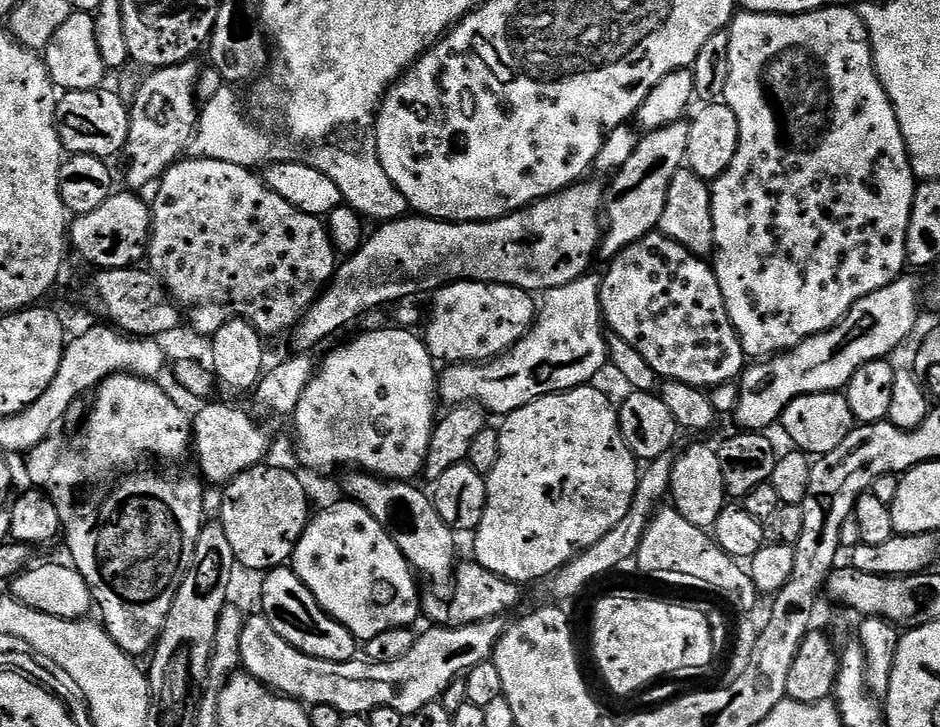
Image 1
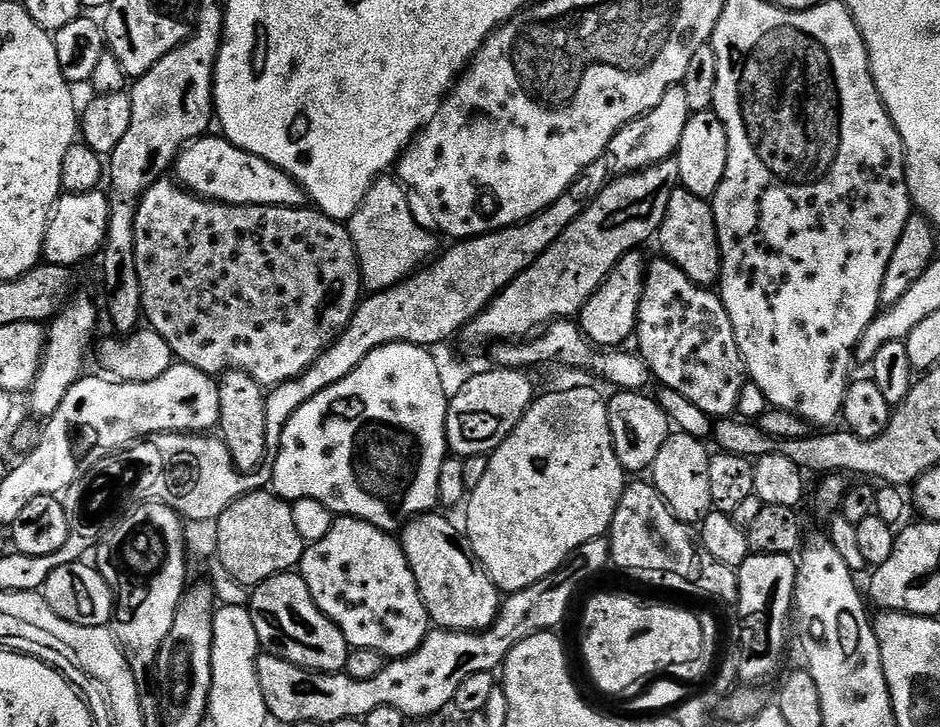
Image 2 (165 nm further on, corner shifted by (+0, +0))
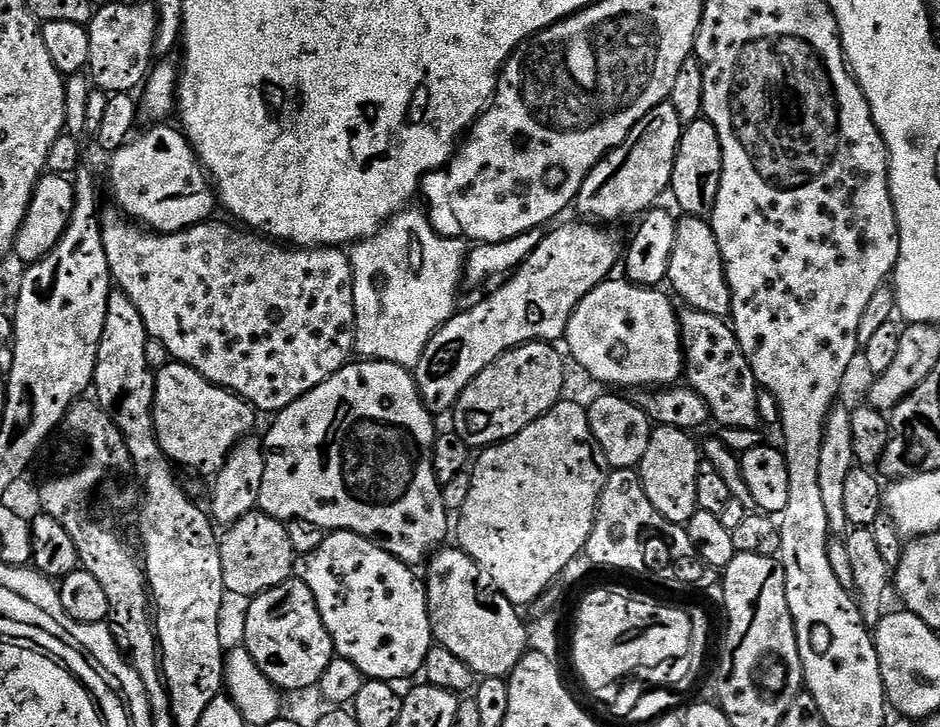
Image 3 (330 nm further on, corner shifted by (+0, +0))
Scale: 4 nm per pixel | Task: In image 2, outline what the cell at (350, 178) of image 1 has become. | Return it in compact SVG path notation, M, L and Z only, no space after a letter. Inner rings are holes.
M381 178L372 185L366 198L362 198L358 210L346 224L354 242L356 261L360 264L362 284L369 293L382 292L407 280L436 248L437 237L416 221L416 216L412 213L413 201L404 185L399 179L388 179Z

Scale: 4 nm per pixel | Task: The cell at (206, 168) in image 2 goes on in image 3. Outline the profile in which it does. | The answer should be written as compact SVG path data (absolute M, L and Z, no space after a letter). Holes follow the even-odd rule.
M152 127L156 128L141 131L117 152L111 153L112 169L108 180L112 183L115 207L125 217L161 234L181 232L205 223L218 208L218 197L204 165L179 127Z

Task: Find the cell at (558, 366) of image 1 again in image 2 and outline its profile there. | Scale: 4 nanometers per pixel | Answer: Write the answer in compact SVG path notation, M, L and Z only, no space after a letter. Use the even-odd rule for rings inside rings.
M643 251L627 252L610 270L610 274L602 282L599 290L591 296L578 313L578 323L581 332L593 344L604 350L616 350L633 339L638 318L638 306L644 289L644 274L646 259Z

